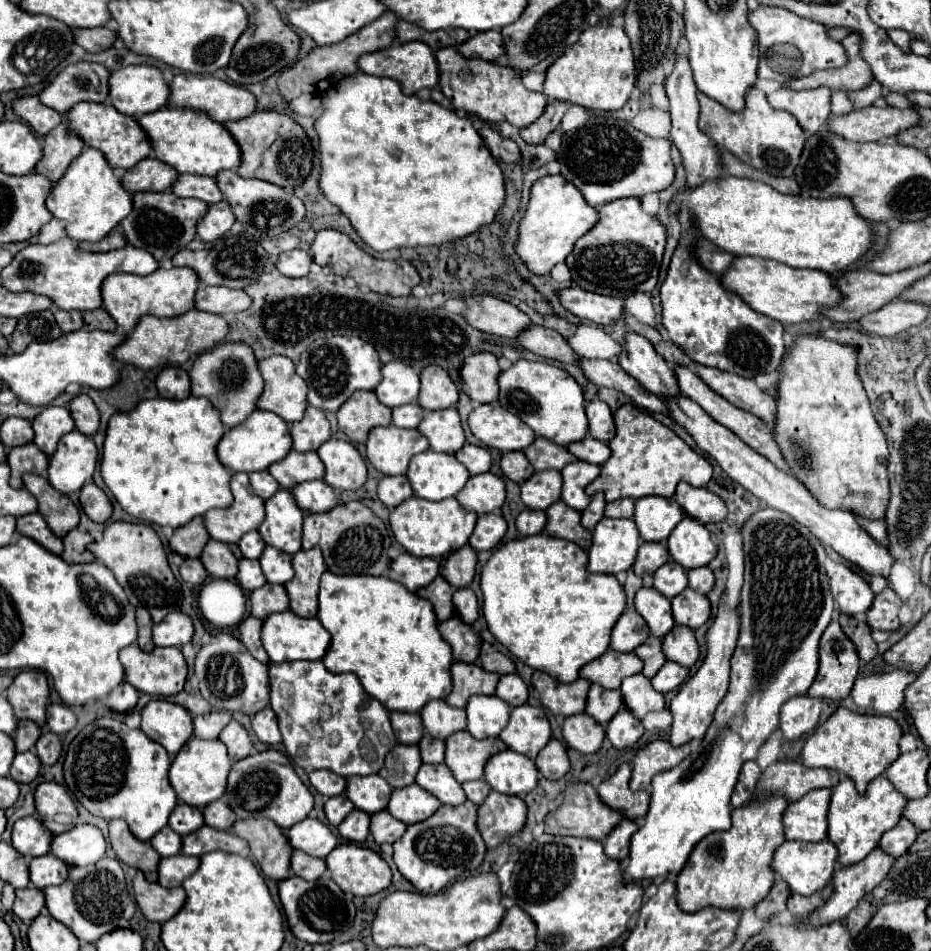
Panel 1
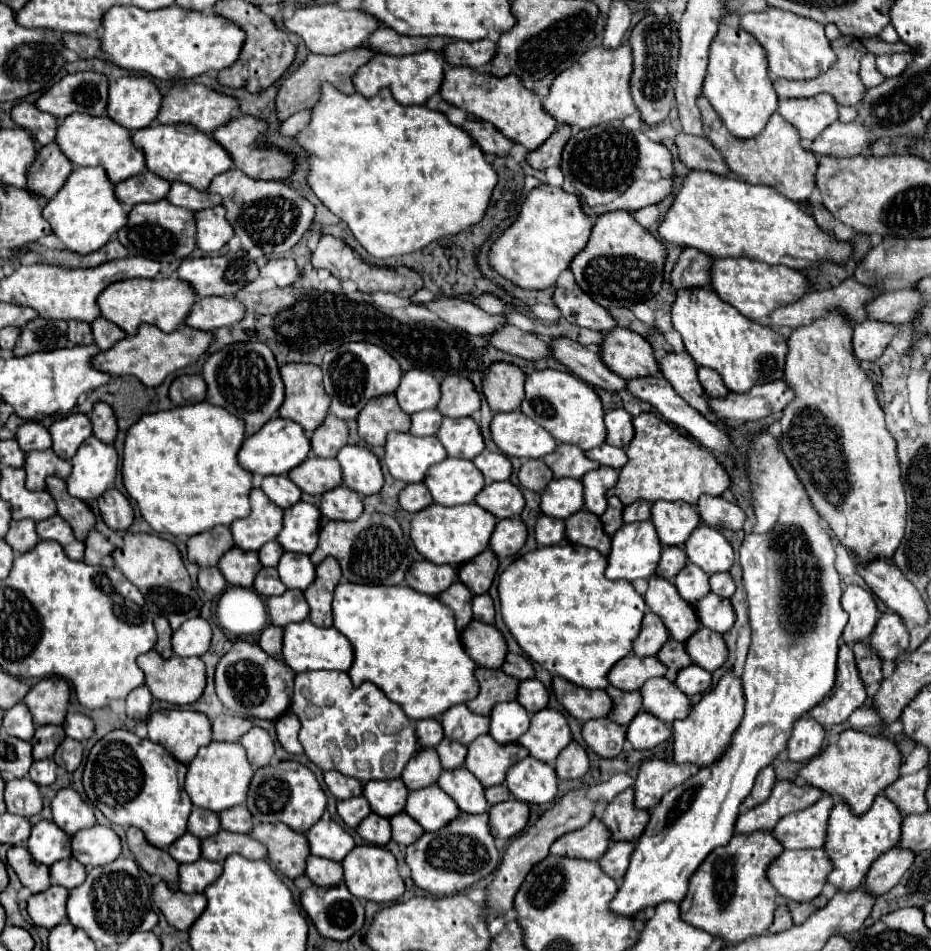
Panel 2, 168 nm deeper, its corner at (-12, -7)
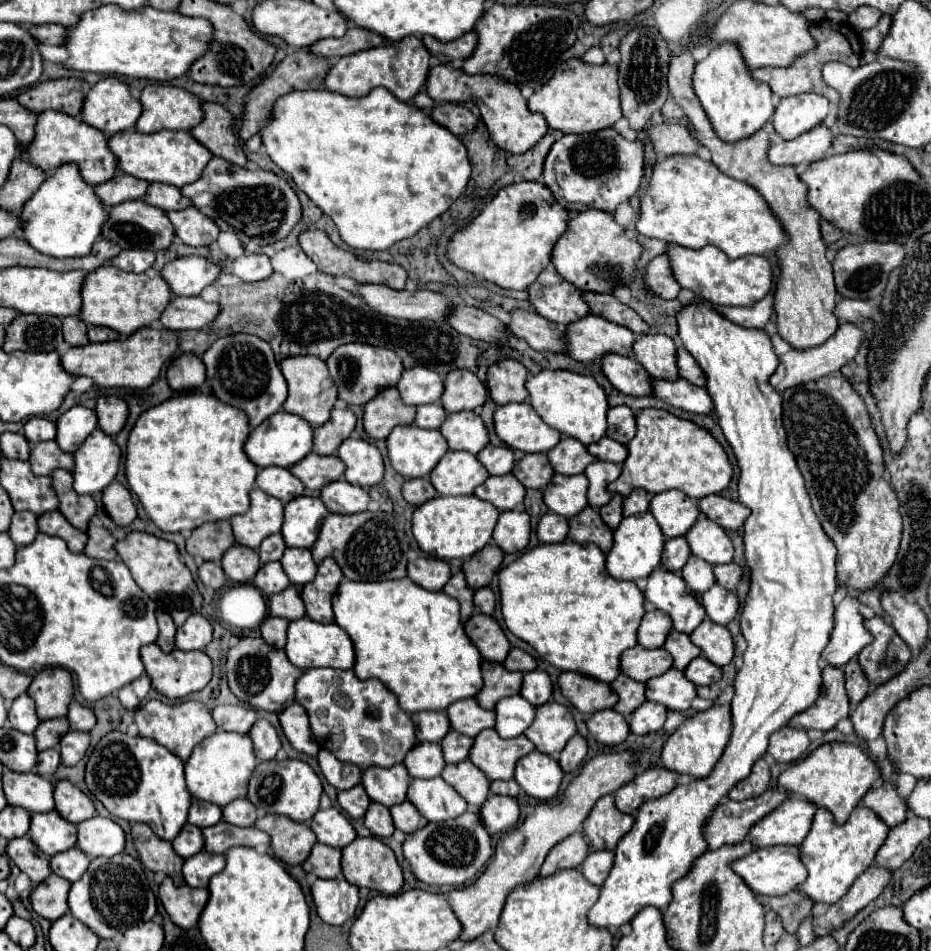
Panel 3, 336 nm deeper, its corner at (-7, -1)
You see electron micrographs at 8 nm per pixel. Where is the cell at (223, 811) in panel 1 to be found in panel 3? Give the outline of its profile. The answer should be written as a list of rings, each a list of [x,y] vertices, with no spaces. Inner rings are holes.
[[[235,799],[223,807],[223,821],[239,827],[253,827],[257,821],[257,809],[249,803],[249,799]]]

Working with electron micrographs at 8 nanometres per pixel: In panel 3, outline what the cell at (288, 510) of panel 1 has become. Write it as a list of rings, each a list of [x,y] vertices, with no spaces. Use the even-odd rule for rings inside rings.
[[[297,497],[285,505],[281,535],[287,547],[311,549],[329,509],[319,497]]]

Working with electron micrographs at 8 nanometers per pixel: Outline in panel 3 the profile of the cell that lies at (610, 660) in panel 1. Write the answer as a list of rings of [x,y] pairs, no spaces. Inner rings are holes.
[[[641,645],[623,651],[621,671],[637,681],[649,681],[673,667],[673,657],[665,649],[645,649]]]

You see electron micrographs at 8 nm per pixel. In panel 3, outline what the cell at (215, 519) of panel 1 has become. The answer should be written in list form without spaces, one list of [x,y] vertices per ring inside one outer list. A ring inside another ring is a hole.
[[[261,489],[251,491],[251,507],[243,515],[231,517],[231,527],[237,543],[257,549],[269,535],[281,531],[283,525],[283,503]]]

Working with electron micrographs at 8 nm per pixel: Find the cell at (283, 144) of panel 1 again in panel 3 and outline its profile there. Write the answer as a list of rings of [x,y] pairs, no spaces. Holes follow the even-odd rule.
[[[203,101],[203,121],[191,129],[191,135],[215,157],[227,159],[233,165],[243,167],[247,163],[247,157],[243,153],[243,147],[239,143],[233,143],[237,141],[237,137],[231,125],[233,117],[223,105]]]

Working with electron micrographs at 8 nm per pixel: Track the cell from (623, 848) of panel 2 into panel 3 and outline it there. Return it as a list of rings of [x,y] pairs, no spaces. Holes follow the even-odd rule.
[[[591,851],[579,867],[581,875],[591,885],[599,887],[599,883],[603,883],[603,879],[607,877],[607,871],[611,871],[611,855],[613,851]]]

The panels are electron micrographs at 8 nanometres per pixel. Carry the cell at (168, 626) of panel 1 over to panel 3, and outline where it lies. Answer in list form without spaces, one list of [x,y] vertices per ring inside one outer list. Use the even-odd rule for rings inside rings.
[[[195,613],[191,615],[183,627],[177,629],[177,647],[183,651],[195,651],[195,649],[205,649],[213,639],[213,629],[211,623],[201,615]]]

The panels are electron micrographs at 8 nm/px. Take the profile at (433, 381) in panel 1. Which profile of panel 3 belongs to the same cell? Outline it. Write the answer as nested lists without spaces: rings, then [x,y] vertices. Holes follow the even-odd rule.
[[[455,369],[447,375],[445,393],[441,399],[445,411],[475,411],[477,407],[483,407],[485,401],[487,389],[475,373],[467,369]]]

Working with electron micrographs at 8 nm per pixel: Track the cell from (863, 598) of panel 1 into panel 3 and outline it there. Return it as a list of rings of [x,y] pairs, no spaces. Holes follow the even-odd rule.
[[[847,595],[835,609],[831,639],[821,653],[821,657],[833,667],[843,667],[851,659],[857,659],[859,651],[871,643],[871,633],[863,627],[863,617],[859,615],[857,605],[859,601]]]

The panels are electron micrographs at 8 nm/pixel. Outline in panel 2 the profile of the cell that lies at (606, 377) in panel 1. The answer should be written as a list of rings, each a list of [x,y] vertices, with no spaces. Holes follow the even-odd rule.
[[[554,339],[552,341],[552,353],[558,361],[562,361],[576,377],[586,381],[592,387],[600,387],[604,391],[624,391],[626,381],[618,377],[608,365],[602,361],[602,357],[588,347],[572,341],[572,339]]]

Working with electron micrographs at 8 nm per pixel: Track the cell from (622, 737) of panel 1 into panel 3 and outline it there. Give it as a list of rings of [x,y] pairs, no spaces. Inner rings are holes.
[[[645,701],[631,717],[629,727],[633,733],[637,735],[647,735],[653,733],[657,729],[663,727],[667,719],[667,707],[663,707],[661,703],[653,703],[653,701]]]

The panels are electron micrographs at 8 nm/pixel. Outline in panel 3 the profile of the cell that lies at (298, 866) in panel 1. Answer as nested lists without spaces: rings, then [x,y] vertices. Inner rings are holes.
[[[315,843],[309,859],[303,863],[303,869],[305,873],[315,873],[321,879],[337,877],[341,873],[341,851],[323,843]]]

